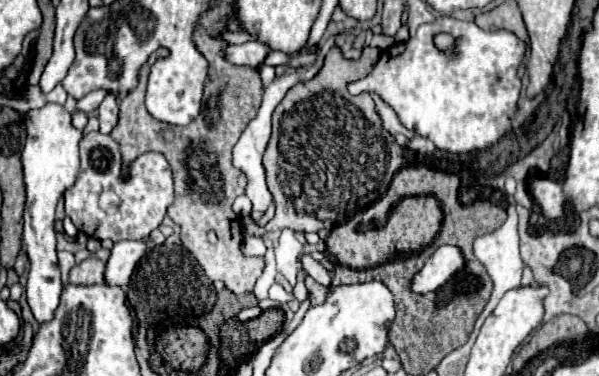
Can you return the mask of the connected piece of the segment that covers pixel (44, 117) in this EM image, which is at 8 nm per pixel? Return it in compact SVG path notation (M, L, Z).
M48 103L38 111L28 111L24 123L26 123L26 143L22 149L24 185L26 185L24 247L30 259L26 295L36 321L46 323L52 319L62 293L60 269L56 259L54 209L58 199L64 195L64 191L72 187L76 181L76 175L80 169L78 143L82 139L82 131L78 131L72 125L72 115L62 105L56 105L56 103Z

